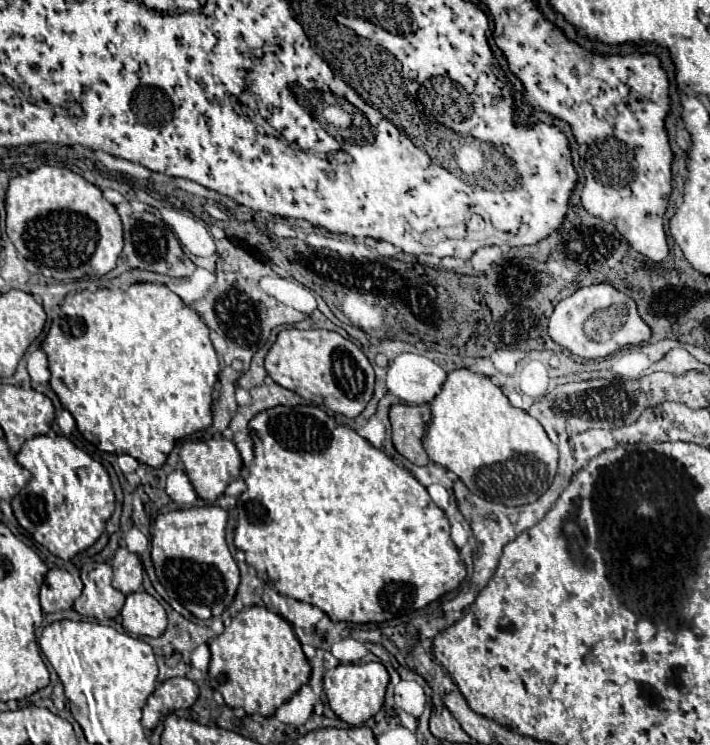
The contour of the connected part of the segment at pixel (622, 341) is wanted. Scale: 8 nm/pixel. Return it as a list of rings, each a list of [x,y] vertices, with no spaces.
[[[595,283],[595,285],[589,285],[589,287],[577,289],[571,297],[563,299],[555,307],[553,317],[549,319],[549,335],[551,335],[551,339],[555,343],[559,343],[561,347],[569,349],[577,357],[583,357],[583,359],[603,359],[603,357],[611,355],[613,351],[617,351],[617,349],[621,349],[625,345],[637,345],[637,343],[649,341],[651,339],[651,329],[641,319],[641,315],[637,311],[637,303],[629,295],[625,295],[623,291],[615,289],[609,283]]]

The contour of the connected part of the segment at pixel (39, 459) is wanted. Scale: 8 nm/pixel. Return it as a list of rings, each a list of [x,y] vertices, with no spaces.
[[[63,435],[27,439],[17,453],[17,463],[33,475],[11,501],[19,525],[61,559],[71,559],[91,547],[105,531],[105,521],[115,509],[115,495],[105,467]]]

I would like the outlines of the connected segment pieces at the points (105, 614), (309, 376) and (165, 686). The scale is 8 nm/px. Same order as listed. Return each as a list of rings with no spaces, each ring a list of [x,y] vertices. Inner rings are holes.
[[[87,563],[83,565],[80,570],[81,581],[85,585],[81,597],[74,602],[73,609],[84,615],[85,617],[95,617],[99,621],[103,619],[115,619],[119,615],[119,611],[123,609],[123,603],[125,603],[125,595],[121,591],[117,591],[111,581],[113,581],[113,569],[109,563]]]
[[[283,329],[265,357],[267,375],[307,401],[325,405],[345,417],[357,417],[373,395],[375,373],[361,347],[335,331]]]
[[[173,677],[159,683],[143,709],[143,727],[153,729],[165,713],[175,709],[189,709],[197,701],[197,695],[199,687],[187,677]]]

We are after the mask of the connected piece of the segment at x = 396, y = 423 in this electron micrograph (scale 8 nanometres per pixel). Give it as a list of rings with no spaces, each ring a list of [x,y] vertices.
[[[393,405],[389,419],[393,427],[395,449],[413,465],[427,465],[429,457],[421,445],[421,437],[425,433],[427,421],[431,419],[429,405]]]

